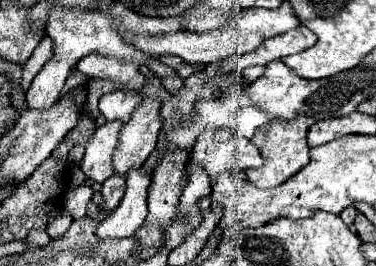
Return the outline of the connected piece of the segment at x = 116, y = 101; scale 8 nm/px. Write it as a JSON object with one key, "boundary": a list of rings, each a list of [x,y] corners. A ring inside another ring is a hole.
{"boundary":[[[109,92],[101,96],[99,110],[107,120],[129,122],[131,114],[141,106],[141,94],[137,92]]]}

